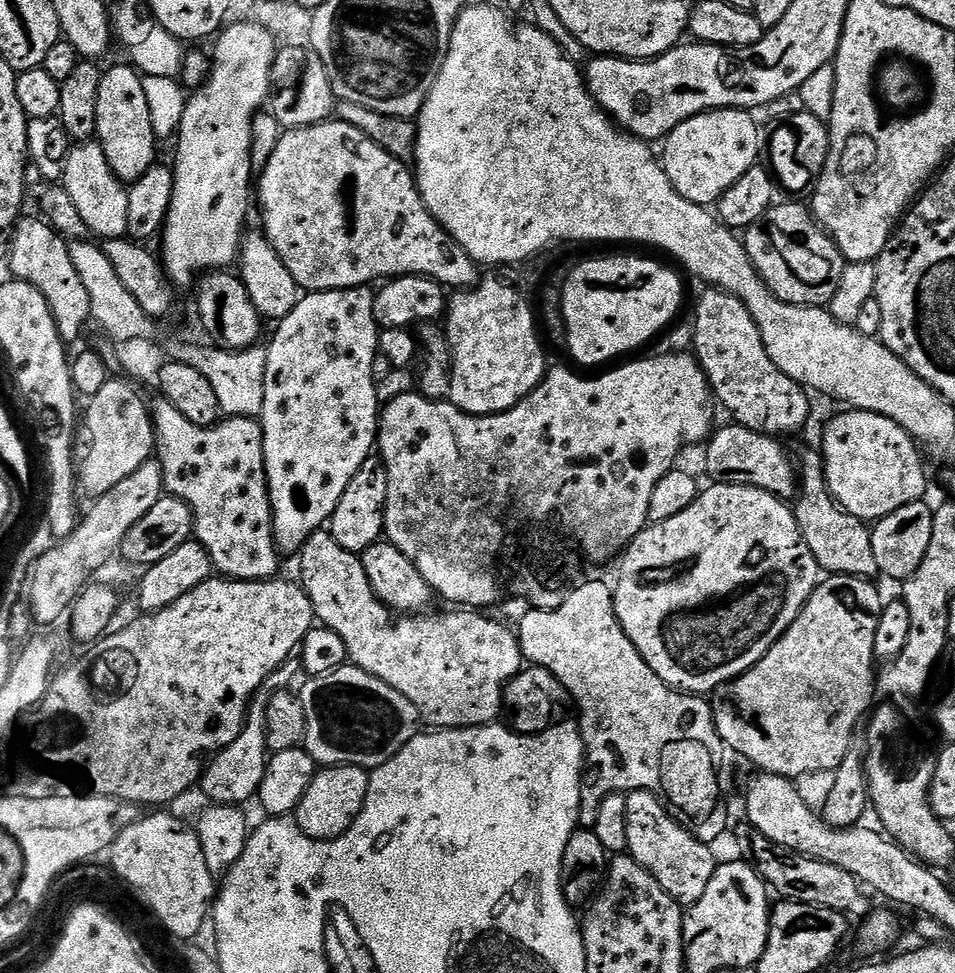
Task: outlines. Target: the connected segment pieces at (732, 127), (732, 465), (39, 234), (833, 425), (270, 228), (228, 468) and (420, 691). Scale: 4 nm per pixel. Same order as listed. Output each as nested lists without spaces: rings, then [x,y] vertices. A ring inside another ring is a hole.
[[[718,108],[711,112],[699,112],[697,116],[691,116],[686,122],[682,122],[674,129],[669,136],[665,136],[662,141],[664,147],[664,156],[662,152],[662,163],[664,165],[664,173],[666,178],[670,178],[670,182],[674,186],[674,190],[678,190],[678,194],[682,194],[682,198],[686,198],[695,204],[703,204],[705,206],[715,205],[722,198],[722,194],[726,194],[726,190],[730,190],[730,186],[734,186],[734,182],[738,182],[738,178],[742,178],[742,174],[746,174],[746,170],[757,167],[759,158],[762,156],[762,140],[760,144],[760,130],[756,126],[756,120],[751,111],[741,110],[739,108]]]
[[[728,422],[725,428],[717,427],[707,441],[704,452],[704,468],[718,484],[749,484],[766,490],[785,502],[795,501],[798,495],[798,468],[775,436],[767,436]]]
[[[21,218],[16,221],[6,263],[12,267],[11,275],[15,279],[34,286],[42,298],[46,298],[50,314],[58,326],[58,334],[65,342],[71,342],[83,334],[84,327],[92,320],[90,294],[86,294],[86,286],[82,286],[82,278],[78,278],[78,270],[74,270],[68,249],[69,241],[43,219],[35,219]]]
[[[844,410],[824,428],[824,477],[828,483],[828,493],[836,499],[836,503],[854,518],[865,522],[875,522],[886,514],[894,514],[907,504],[918,504],[925,499],[928,492],[928,476],[924,473],[924,464],[920,461],[921,449],[898,422],[890,418],[882,418],[873,412],[857,412]]]
[[[329,118],[321,124],[311,124],[305,128],[287,129],[277,142],[270,160],[266,162],[264,172],[258,177],[258,188],[259,184],[260,216],[264,219],[262,231],[272,244],[272,249],[278,254],[278,258],[286,266],[286,270],[294,278],[296,285],[305,293],[338,292],[346,288],[363,288],[375,285],[377,282],[387,282],[398,276],[428,276],[432,280],[438,281],[439,284],[443,284],[448,290],[471,288],[473,284],[477,283],[478,265],[476,261],[470,258],[470,254],[466,254],[466,250],[462,250],[462,246],[458,242],[454,242],[454,238],[450,238],[450,234],[433,218],[430,210],[426,210],[420,192],[416,188],[413,169],[405,161],[386,154],[386,150],[382,150],[382,146],[378,146],[370,138],[366,138],[366,134],[362,134],[362,130],[342,122],[339,118]]]
[[[160,402],[154,408],[154,431],[156,433],[155,455],[162,461],[164,470],[165,493],[177,496],[179,500],[187,503],[194,517],[194,540],[204,548],[205,554],[212,557],[212,566],[217,573],[226,574],[230,580],[267,580],[276,568],[278,549],[275,540],[270,538],[270,509],[268,507],[268,479],[266,470],[262,466],[262,433],[259,427],[254,426],[248,418],[224,418],[212,425],[211,428],[196,428],[194,422],[182,418],[174,406],[167,402]]]
[[[321,530],[309,536],[308,540],[305,541],[299,550],[298,559],[300,559],[300,577],[298,577],[298,583],[310,598],[316,620],[323,627],[334,630],[334,634],[338,634],[338,638],[342,638],[342,642],[346,642],[348,659],[355,667],[366,670],[366,674],[370,674],[374,678],[386,682],[386,686],[390,686],[395,692],[402,694],[413,709],[417,708],[420,711],[421,718],[428,723],[425,725],[431,726],[436,730],[442,728],[473,728],[474,726],[491,724],[499,717],[496,715],[502,712],[502,691],[505,684],[515,678],[522,669],[520,641],[517,633],[513,629],[511,632],[506,625],[499,624],[496,620],[491,620],[488,614],[480,610],[448,610],[452,612],[436,612],[433,616],[424,616],[428,614],[401,614],[388,608],[374,594],[374,590],[370,586],[370,582],[364,573],[364,567],[362,566],[359,555],[350,550],[346,550],[342,546],[338,546],[338,542],[332,536],[331,531],[328,530]]]

